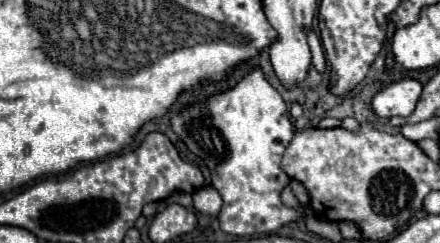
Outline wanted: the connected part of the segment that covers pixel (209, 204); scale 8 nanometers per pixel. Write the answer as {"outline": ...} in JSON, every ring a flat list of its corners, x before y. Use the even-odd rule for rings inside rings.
{"outline":[[204,186,194,192,194,208,204,214,216,216,222,208,222,198,214,186]]}

